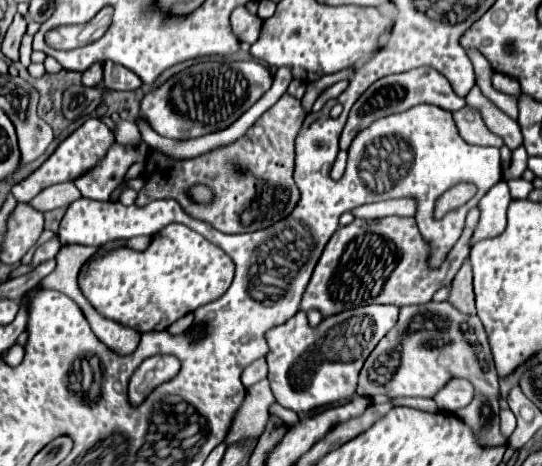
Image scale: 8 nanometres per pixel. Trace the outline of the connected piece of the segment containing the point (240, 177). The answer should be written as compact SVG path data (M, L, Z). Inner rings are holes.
M290 94L268 108L258 122L236 142L218 146L196 158L170 158L158 150L150 150L144 164L144 188L138 192L136 206L146 206L160 198L172 198L186 208L194 218L206 220L224 234L242 234L268 228L298 206L300 190L292 178L294 174L294 140L300 132L306 112L300 100ZM192 186L208 186L212 190L212 202L198 204L190 196Z

